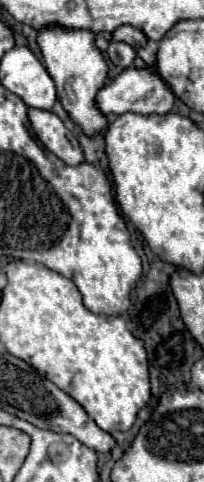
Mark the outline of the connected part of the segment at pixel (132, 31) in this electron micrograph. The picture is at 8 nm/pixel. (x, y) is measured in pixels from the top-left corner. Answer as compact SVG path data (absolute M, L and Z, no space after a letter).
M127 24L113 30L113 40L115 40L115 42L127 42L127 44L131 44L133 48L145 46L145 42L147 42L147 38L145 38L145 34L143 34L141 30L137 30L137 28L133 28L133 26L127 26Z

